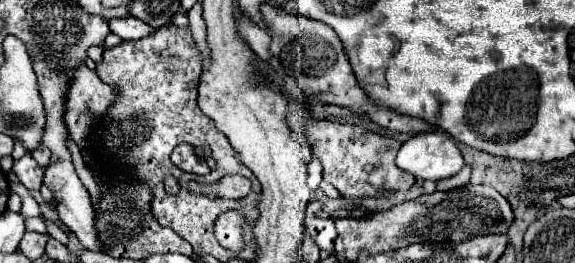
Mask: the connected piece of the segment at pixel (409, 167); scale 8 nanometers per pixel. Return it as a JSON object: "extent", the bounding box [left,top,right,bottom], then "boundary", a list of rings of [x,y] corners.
{"extent":[396,132,464,182],"boundary":[[[426,132],[402,144],[396,166],[418,180],[438,182],[458,174],[464,158],[446,132]]]}

